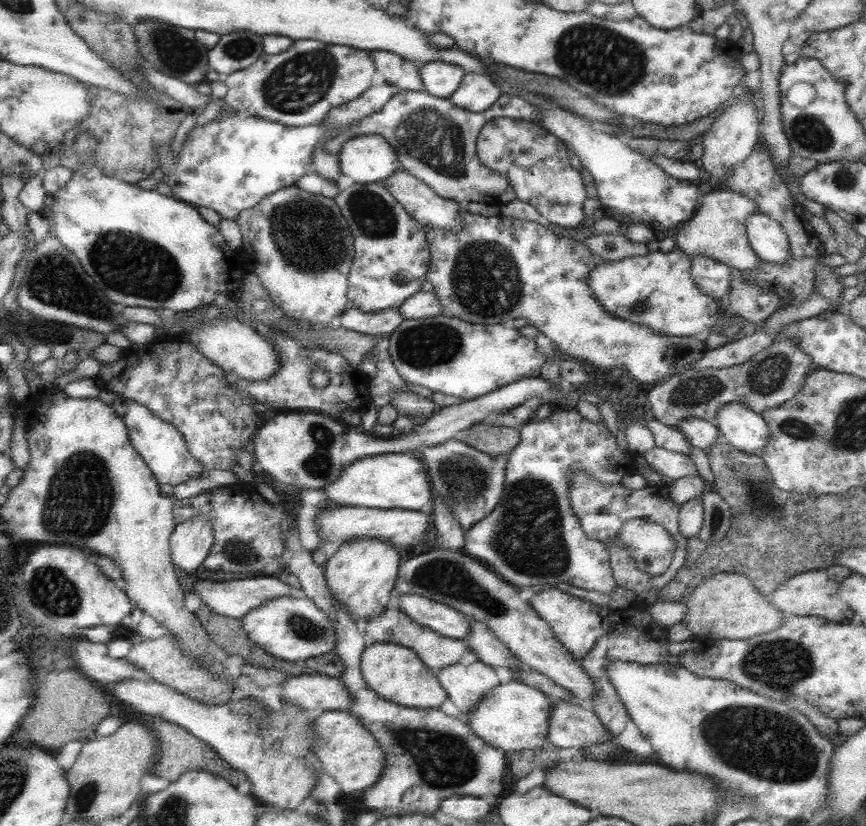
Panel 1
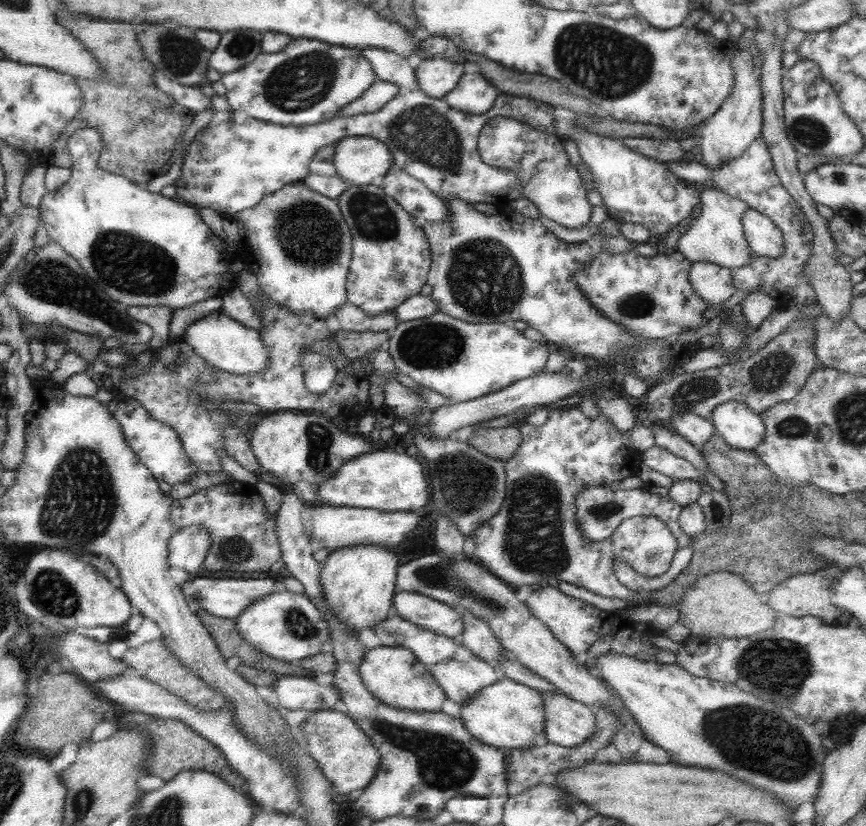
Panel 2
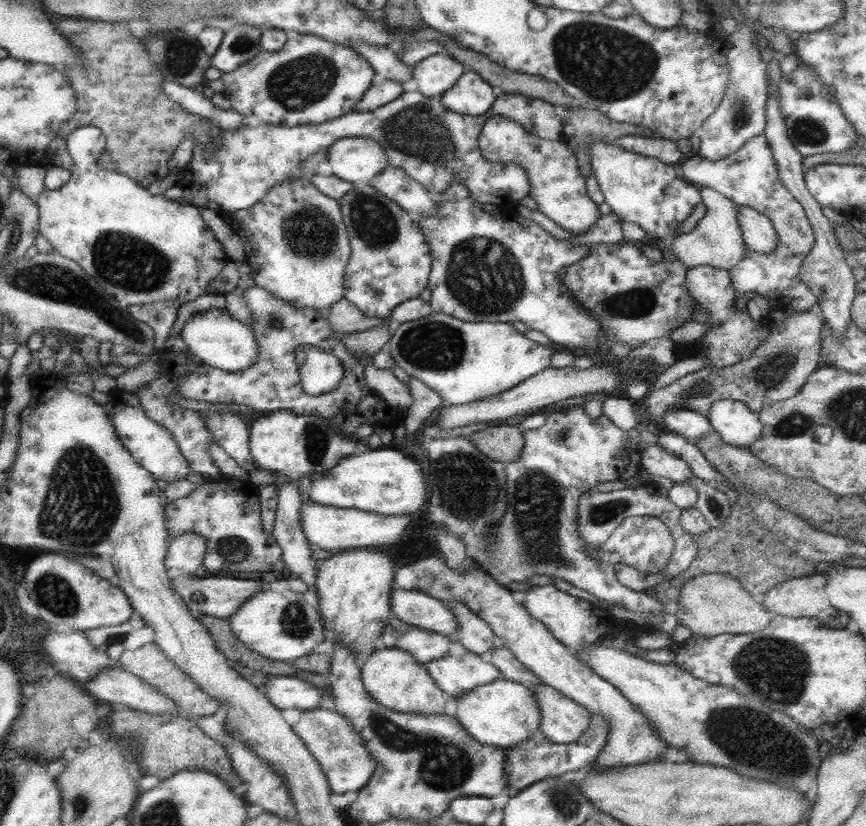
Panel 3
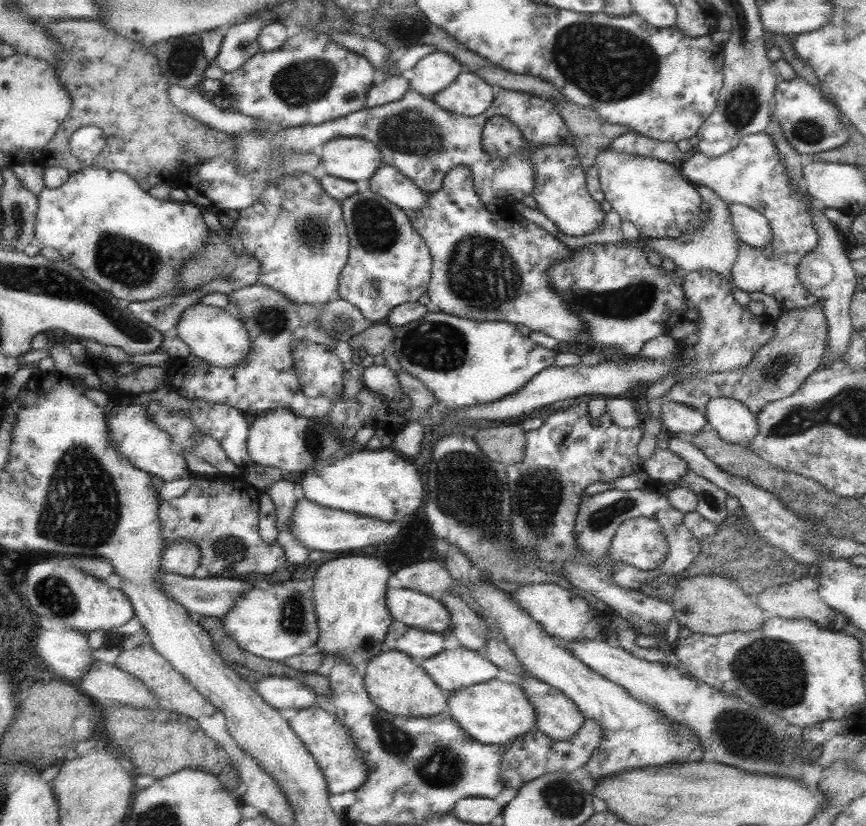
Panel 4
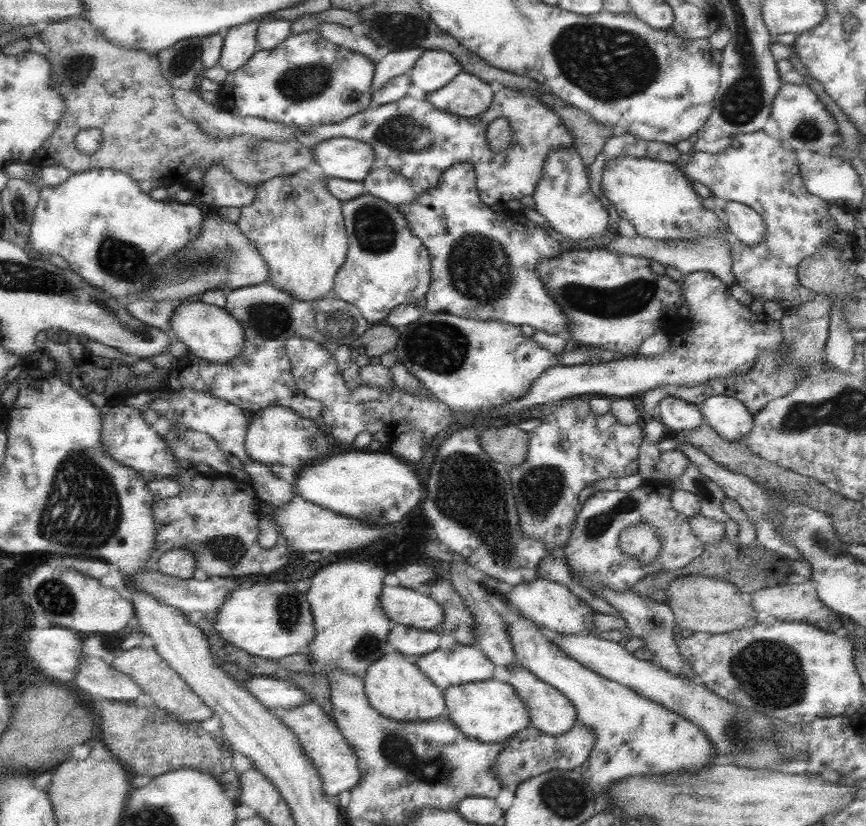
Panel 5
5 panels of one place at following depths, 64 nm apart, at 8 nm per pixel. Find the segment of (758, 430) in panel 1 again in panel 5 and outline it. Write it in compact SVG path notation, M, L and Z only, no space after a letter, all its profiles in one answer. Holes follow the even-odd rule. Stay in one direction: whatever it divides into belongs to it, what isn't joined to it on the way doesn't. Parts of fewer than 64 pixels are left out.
M707 398L701 406L701 414L703 424L713 428L717 436L727 442L743 440L753 428L753 414L749 414L745 406L735 398Z

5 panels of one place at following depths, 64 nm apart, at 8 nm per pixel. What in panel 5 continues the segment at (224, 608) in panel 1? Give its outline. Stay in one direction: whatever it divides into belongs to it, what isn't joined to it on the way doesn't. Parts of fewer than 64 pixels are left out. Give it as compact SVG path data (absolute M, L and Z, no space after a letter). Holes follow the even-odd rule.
M141 572L135 582L143 592L159 598L165 604L181 610L185 616L201 612L201 614L217 614L223 602L233 592L227 586L217 586L209 578L207 580L181 580L161 572Z

